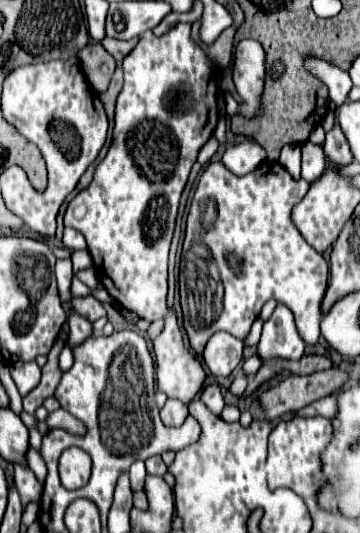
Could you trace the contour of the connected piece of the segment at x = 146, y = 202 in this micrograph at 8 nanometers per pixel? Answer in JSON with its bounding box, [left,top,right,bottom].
[64,24,216,406]

